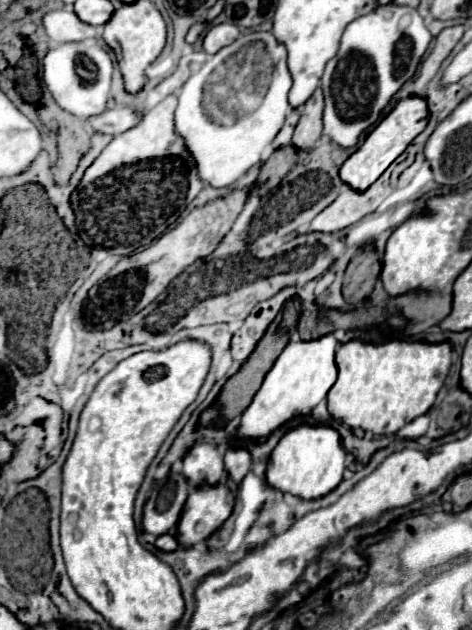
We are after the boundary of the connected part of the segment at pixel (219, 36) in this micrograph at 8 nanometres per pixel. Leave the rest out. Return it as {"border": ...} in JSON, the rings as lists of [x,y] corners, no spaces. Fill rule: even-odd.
{"border":[[[224,22],[224,24],[212,26],[210,32],[208,32],[206,38],[204,38],[204,50],[206,50],[208,54],[216,54],[220,48],[232,44],[238,36],[240,36],[240,30],[238,30],[238,26],[234,26],[234,24],[226,24],[226,22]]]}

